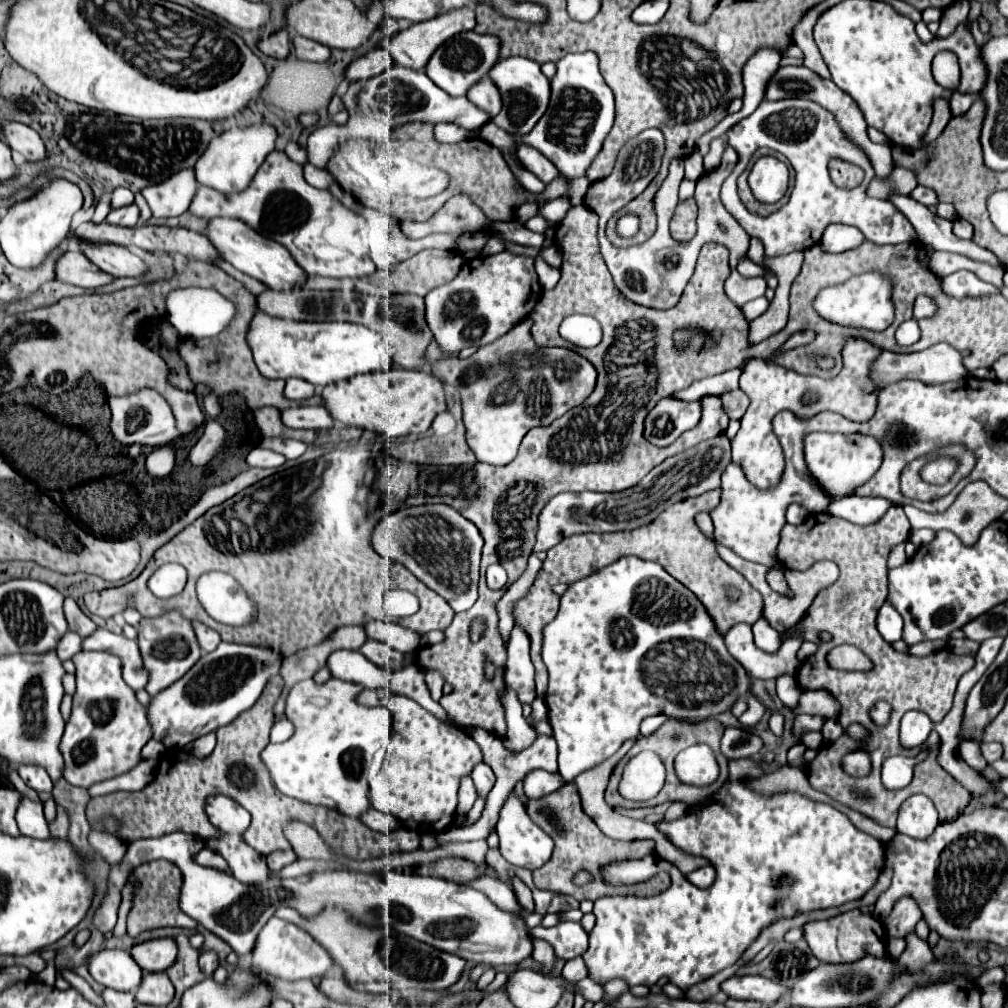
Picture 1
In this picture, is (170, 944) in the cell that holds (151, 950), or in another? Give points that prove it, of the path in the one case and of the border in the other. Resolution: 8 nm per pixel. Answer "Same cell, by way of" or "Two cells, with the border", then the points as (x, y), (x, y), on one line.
Same cell, by way of (161, 948)

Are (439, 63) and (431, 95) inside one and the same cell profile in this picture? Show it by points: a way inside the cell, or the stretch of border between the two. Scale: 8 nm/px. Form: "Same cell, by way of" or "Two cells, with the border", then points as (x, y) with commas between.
Two cells, with the border (425, 70), (426, 75), (433, 81), (433, 84), (443, 89), (448, 95), (452, 95), (452, 97), (467, 96)

